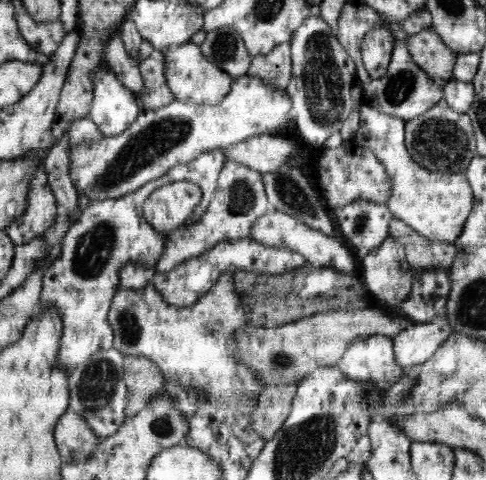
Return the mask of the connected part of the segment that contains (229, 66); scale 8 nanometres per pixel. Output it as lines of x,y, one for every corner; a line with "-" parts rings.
229,27
211,30
200,44
205,57
232,78
247,75
251,55
241,36

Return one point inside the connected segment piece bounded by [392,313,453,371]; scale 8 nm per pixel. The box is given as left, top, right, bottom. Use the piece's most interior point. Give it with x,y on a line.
418,341

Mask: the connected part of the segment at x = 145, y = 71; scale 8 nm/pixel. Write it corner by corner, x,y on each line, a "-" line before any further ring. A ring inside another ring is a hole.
154,49
146,60
140,60
139,70
143,78
143,91
137,97
141,112
144,108
153,111
175,101
164,77
166,64
162,50

